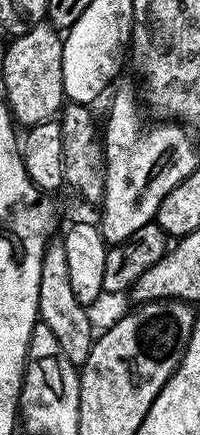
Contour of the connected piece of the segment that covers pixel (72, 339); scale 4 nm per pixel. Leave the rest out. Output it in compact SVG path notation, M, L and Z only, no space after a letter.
M49 242L42 257L42 273L38 277L38 309L39 322L45 323L58 340L58 349L66 353L66 361L73 363L77 369L83 367L86 357L90 357L90 349L94 342L92 319L89 308L74 297L74 289L70 285L70 272L66 262L66 249L63 242Z

